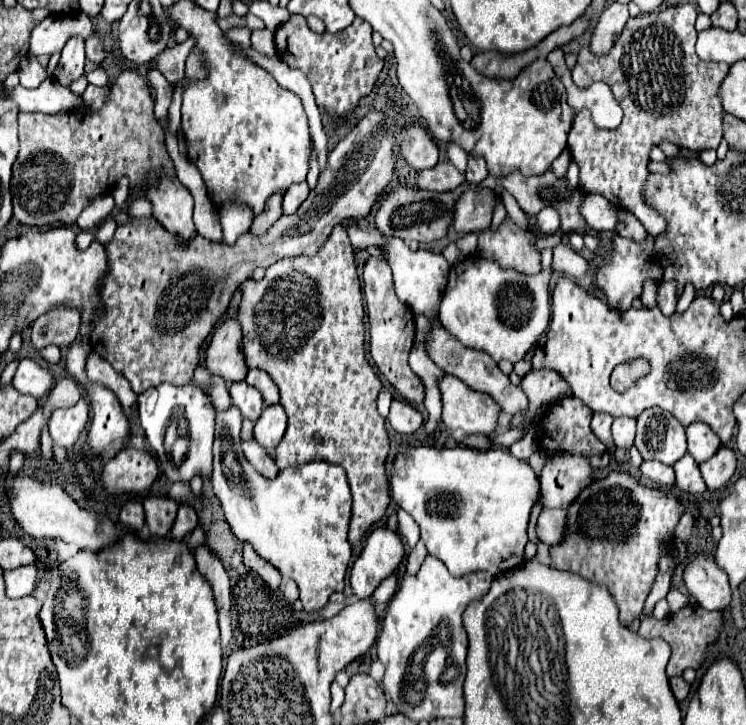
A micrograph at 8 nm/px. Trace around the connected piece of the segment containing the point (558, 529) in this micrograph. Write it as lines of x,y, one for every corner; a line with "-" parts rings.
543,509
537,519
537,537
547,545
557,545
565,537
565,511

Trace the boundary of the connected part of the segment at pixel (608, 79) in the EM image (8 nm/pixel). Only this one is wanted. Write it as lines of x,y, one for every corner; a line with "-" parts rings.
693,5
669,7
657,15
657,21
641,29
635,29
635,19
629,19
609,53
595,55
589,47
583,47
573,69
577,87
587,89
595,81
607,83
625,111
621,125
611,131
595,127
589,111
577,113
567,149
571,161
579,167
579,191
599,193
615,207
633,213
647,235
661,235
667,225
641,197
641,187
649,177
649,151
661,141
671,141
681,149
699,153
717,149
723,137
719,87
729,65
697,57
695,19
697,9

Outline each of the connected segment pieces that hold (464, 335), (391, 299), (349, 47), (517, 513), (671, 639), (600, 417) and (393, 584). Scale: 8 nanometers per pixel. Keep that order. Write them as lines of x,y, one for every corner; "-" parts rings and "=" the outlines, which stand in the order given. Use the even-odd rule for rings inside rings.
467,257
449,271
441,299
441,323
465,347
479,349
493,361
521,361
549,325
549,279
551,269
541,275
521,275
501,269
497,261
=
371,257
365,263
363,293
365,293
365,307
369,317
369,355
373,363
385,375
385,379
401,393
403,399
407,399
409,403
423,403
423,383
407,363
415,337
415,319
411,309
397,299
393,289
391,269
383,259
=
291,15
291,19
275,31
275,45
277,57
281,61
285,61
293,69
303,71
309,77
317,105
325,107
335,117
351,113
357,103
373,91
377,77
385,65
373,49
371,25
359,17
341,33
317,35
307,27
305,17
=
407,445
405,457
395,459
391,495
419,525
427,551
441,559
455,577
473,571
499,575
521,565
529,541
529,513
541,499
537,473
505,449
437,451
427,445
=
687,605
681,611
671,613
661,621
657,621
655,617
643,617
639,627
641,637
645,639
659,637
671,645
671,663
667,665
669,677
683,675
685,669
699,669
705,659
707,647
719,639
721,631
723,631
723,615
719,611
705,611
699,605
=
595,413
595,415
593,415
593,421
591,421
593,433
609,445
609,453
615,451
613,441
611,441
611,431
609,431
609,429
611,429
611,423
613,423
613,417
607,415
607,413
=
391,575
387,579
383,579
383,583
379,583
379,587
373,591
371,601
375,607
383,607
389,603
389,599
395,595
397,589
397,575

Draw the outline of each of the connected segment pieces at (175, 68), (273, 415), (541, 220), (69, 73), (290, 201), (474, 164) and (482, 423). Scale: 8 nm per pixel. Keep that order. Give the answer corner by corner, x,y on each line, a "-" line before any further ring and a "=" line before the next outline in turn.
187,39
185,43
179,43
173,49
165,49
157,59
157,69
163,73
163,77
175,87
181,83
183,79
183,69
185,69
185,59
189,55
189,51
193,49
193,39
=
279,403
265,405
261,417
255,423
255,439
261,447
265,447
271,453
283,439
285,427
287,427
287,415
283,407
=
545,207
539,215
537,215
537,223
535,223
535,229
539,235
551,235
551,233
557,233
561,221
559,221
559,215
555,209
551,207
=
71,37
67,41
67,45
61,51
61,61
53,73
53,77
59,83
69,85
71,81
79,79
83,75
83,67
86,63
85,45
83,45
83,37
=
295,183
293,187
289,187
285,197
283,197
283,213
291,215
293,211
297,211
299,205
307,199
307,195
309,195
309,185
307,183
=
469,155
467,159
467,169
465,169
465,177
471,185
479,185
485,177
487,177
487,165
485,165
485,159
481,157
475,157
475,155
=
453,375
437,379
441,391
441,419
449,429
463,429
467,435
493,433
499,417
499,405
485,393
471,391

